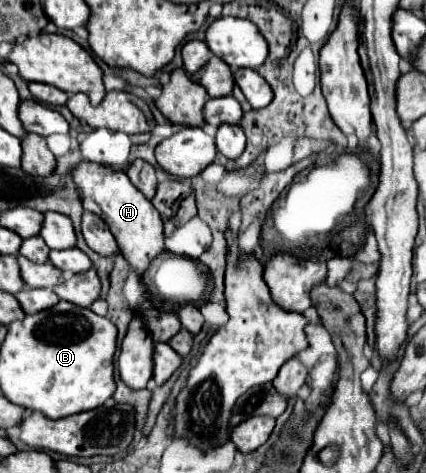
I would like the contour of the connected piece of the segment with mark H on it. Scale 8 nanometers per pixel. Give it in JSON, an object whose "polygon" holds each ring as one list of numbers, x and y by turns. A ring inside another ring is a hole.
{"polygon":[[79,163,73,169,73,179,77,183,77,187,81,189,81,197,83,197,83,207,89,213,95,213,97,217,101,217,109,231,113,233,121,255,125,257,125,261,135,267,137,275,139,275,139,283,143,287,143,299,149,301,149,293,147,293,147,285,143,283,143,273,147,271,151,259,155,259,157,255,165,253,165,235,163,235,163,221,157,213,157,209,153,207,153,203,129,181,129,177,125,173,117,173,107,165,101,163]]}

